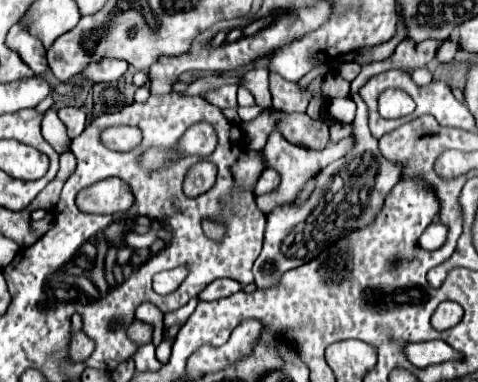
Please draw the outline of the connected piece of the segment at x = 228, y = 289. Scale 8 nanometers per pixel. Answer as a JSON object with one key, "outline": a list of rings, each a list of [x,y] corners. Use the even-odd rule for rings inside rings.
{"outline":[[[220,278],[220,280],[214,280],[212,284],[208,284],[200,294],[198,298],[200,300],[220,300],[220,298],[226,298],[226,296],[232,296],[236,292],[242,290],[242,284],[238,280],[228,280],[228,278]]]}

